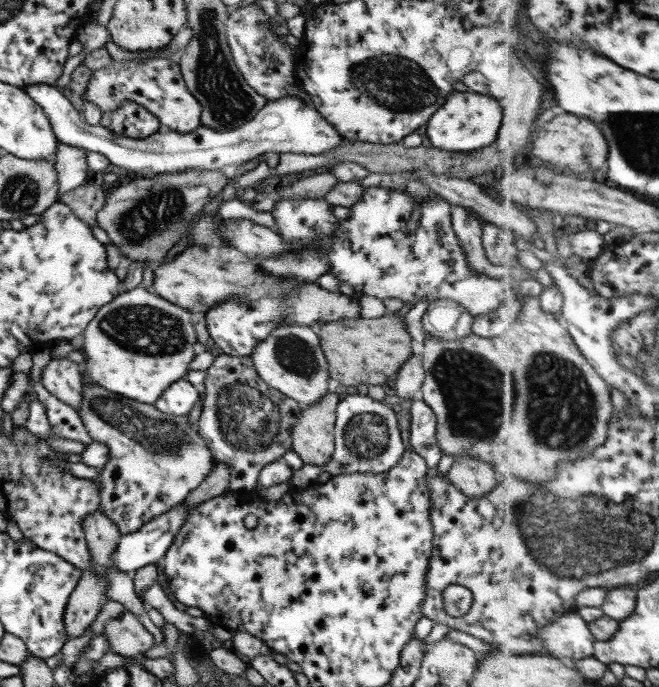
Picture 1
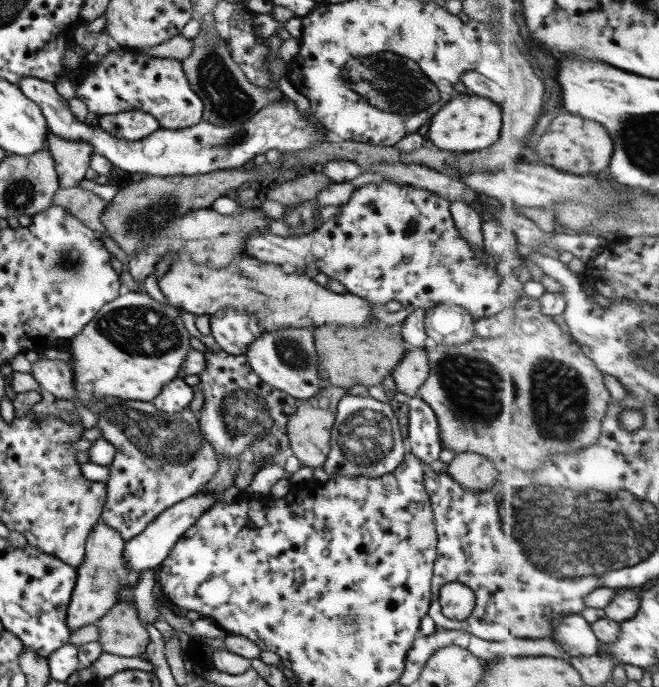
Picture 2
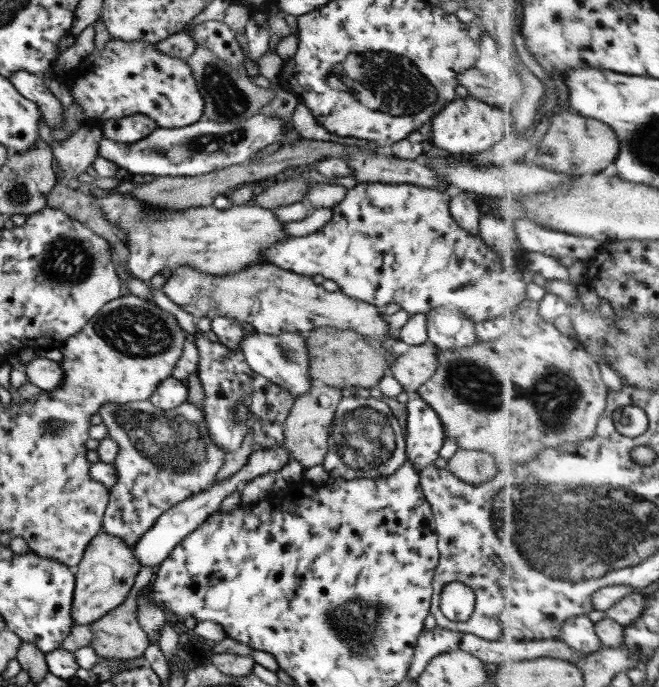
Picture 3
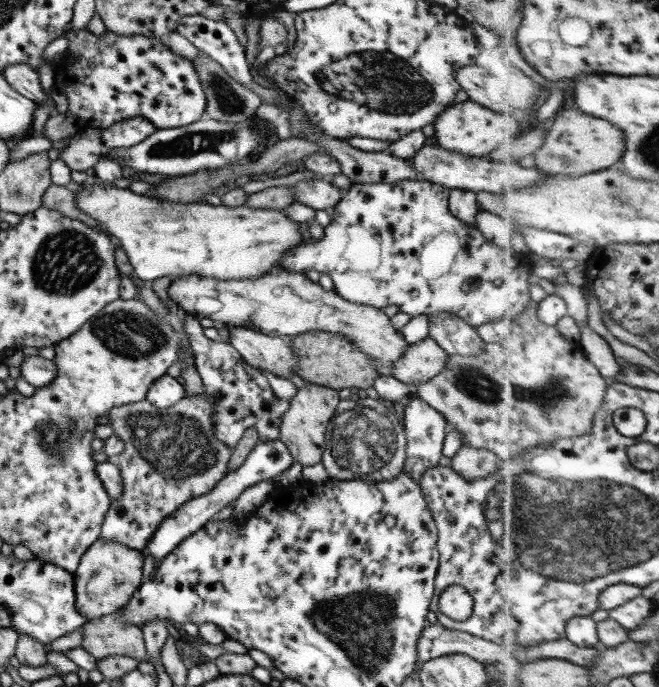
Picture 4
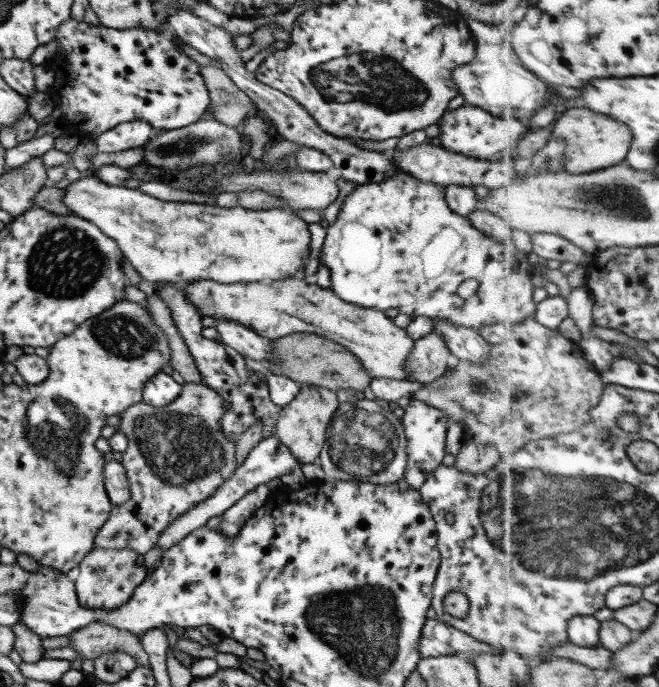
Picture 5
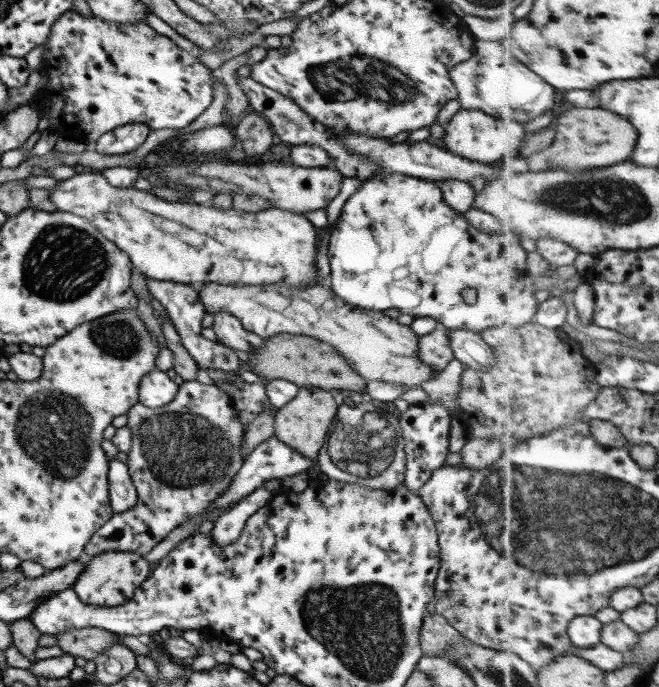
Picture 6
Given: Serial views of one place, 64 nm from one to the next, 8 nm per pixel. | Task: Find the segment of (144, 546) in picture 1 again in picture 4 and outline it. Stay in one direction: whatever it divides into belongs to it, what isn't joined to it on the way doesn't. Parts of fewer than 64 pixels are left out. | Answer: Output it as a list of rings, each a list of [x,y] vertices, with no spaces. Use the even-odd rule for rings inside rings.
[[[270,440],[264,443],[258,443],[250,452],[247,460],[233,472],[228,473],[222,477],[222,480],[212,488],[209,493],[189,500],[186,504],[180,506],[178,511],[170,514],[164,518],[160,526],[156,528],[149,543],[142,549],[142,554],[152,556],[154,560],[162,560],[166,555],[183,542],[186,538],[190,537],[194,532],[202,529],[212,518],[218,514],[226,505],[238,499],[238,495],[244,489],[258,483],[262,480],[276,480],[286,469],[290,468],[294,460],[290,455],[288,447],[280,440],[271,442]]]

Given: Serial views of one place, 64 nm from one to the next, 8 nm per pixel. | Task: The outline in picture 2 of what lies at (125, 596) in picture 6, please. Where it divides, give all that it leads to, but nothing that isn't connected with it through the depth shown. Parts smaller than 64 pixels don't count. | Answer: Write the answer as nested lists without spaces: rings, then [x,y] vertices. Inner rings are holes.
[[[98,520],[91,534],[88,534],[84,562],[77,567],[77,578],[68,607],[67,622],[71,631],[95,624],[119,602],[118,589],[129,583],[128,575],[132,572],[124,560],[124,542],[121,535],[102,520]]]

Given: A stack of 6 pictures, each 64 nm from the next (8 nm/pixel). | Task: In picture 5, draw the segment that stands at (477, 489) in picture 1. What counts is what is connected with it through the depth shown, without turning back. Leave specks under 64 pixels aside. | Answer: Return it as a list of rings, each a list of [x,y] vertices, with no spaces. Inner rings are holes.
[[[465,442],[455,456],[453,467],[470,475],[488,473],[500,461],[501,456],[497,451],[489,445],[476,446]]]

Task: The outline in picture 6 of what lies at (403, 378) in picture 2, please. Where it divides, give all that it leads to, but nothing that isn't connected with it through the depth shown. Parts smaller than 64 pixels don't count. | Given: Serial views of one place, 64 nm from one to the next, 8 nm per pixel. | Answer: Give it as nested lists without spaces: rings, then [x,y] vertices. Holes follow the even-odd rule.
[[[437,323],[432,332],[418,339],[418,358],[420,358],[420,362],[434,368],[432,369],[432,378],[438,372],[442,372],[442,369],[446,368],[448,363],[454,359],[448,333],[450,333],[450,329]]]

